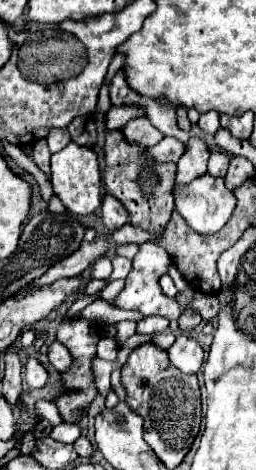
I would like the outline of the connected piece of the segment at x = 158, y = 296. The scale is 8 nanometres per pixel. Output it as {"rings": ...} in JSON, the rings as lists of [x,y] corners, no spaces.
{"rings":[[[156,242],[140,244],[138,254],[132,258],[132,270],[130,270],[128,278],[124,280],[126,284],[124,284],[122,292],[116,296],[116,300],[112,304],[116,308],[124,308],[124,310],[138,310],[144,316],[152,316],[154,314],[154,316],[166,316],[170,320],[178,320],[178,316],[182,314],[180,306],[176,304],[174,298],[166,298],[162,288],[160,288],[160,284],[158,284],[158,278],[162,274],[166,274],[168,266],[172,264],[172,258],[168,260],[168,256],[170,254],[162,246],[158,246]]]}

